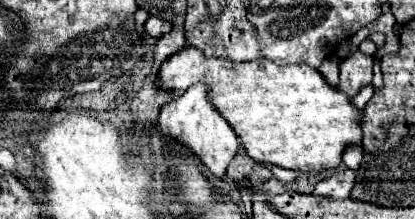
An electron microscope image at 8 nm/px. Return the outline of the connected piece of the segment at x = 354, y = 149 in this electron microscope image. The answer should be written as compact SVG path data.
M349 146L345 150L345 154L343 154L343 162L351 170L357 170L359 164L361 164L361 160L363 160L363 148L361 146Z

